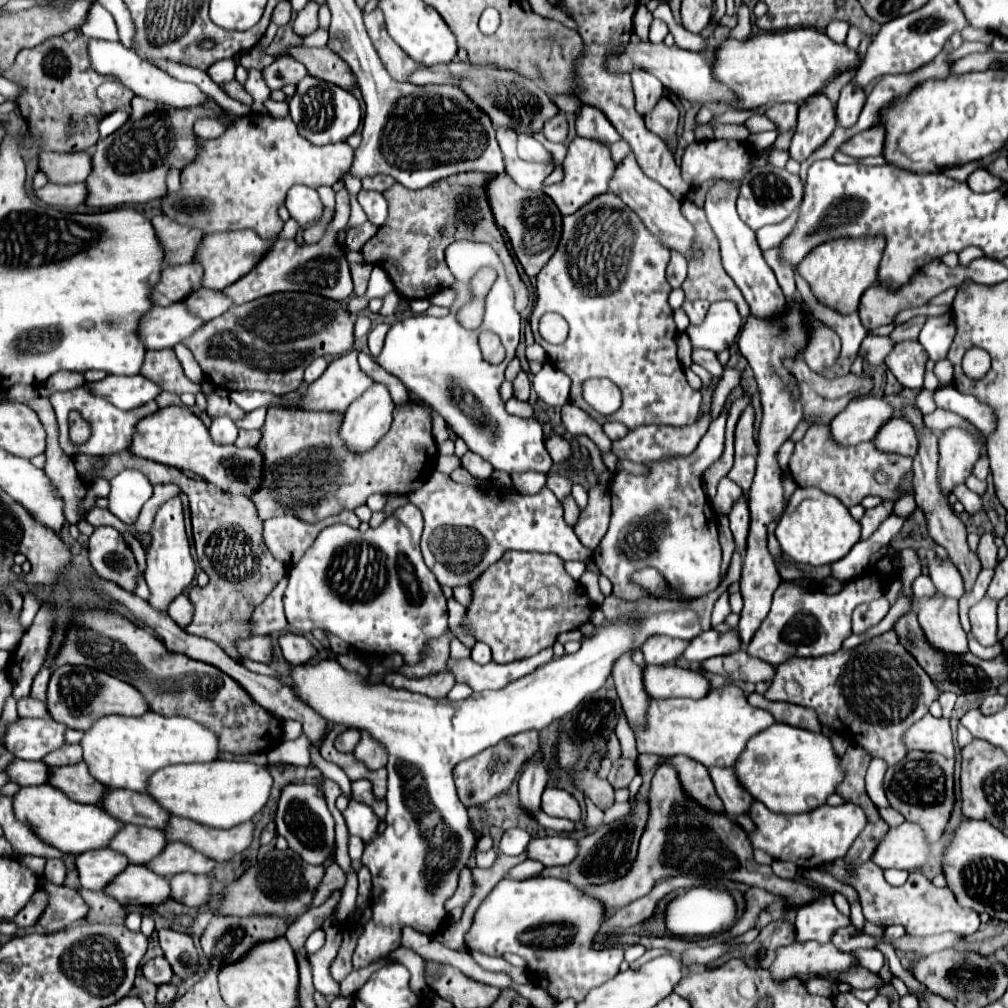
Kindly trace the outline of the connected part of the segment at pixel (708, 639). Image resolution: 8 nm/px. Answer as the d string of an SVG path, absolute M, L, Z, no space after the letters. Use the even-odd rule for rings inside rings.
M705 630L697 638L689 640L683 658L689 662L703 662L713 656L725 656L733 654L741 648L739 636L735 632L729 634L719 634L715 630Z

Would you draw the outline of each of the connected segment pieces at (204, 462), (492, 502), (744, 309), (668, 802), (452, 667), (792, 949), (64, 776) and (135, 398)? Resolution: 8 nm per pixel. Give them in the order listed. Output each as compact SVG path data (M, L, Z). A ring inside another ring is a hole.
M185 406L159 408L155 414L143 418L137 424L135 440L131 442L129 450L141 458L193 472L195 476L215 484L229 496L251 498L261 488L261 482L263 482L261 468L265 462L257 446L237 448L235 444L229 444L229 446L215 444L207 426L193 414L191 408L185 408Z
M435 472L419 490L409 494L409 500L425 518L421 550L425 564L441 586L471 586L487 566L495 564L507 550L551 552L561 560L579 562L587 562L593 556L593 550L583 546L573 528L565 524L563 506L561 502L557 506L557 498L547 486L533 496L517 492L515 496L505 498L493 482L483 488L467 486Z
M683 200L683 216L695 226L697 230L697 246L701 246L703 250L703 256L697 260L697 262L689 262L689 276L687 280L683 282L683 292L685 292L685 298L687 300L695 300L695 298L703 298L703 300L709 300L709 302L717 302L717 300L731 300L737 304L737 310L741 314L741 318L747 318L749 316L749 304L745 302L741 290L737 288L737 284L727 276L727 272L723 270L721 266L721 256L719 256L719 248L717 248L717 242L715 242L715 234L705 218L705 212L701 208L697 208L695 204L691 204L689 200Z
M669 762L661 764L653 776L649 790L649 820L647 828L641 836L639 852L629 868L625 878L617 878L607 882L605 886L587 886L583 892L595 896L605 902L607 914L613 914L617 908L645 896L651 892L657 880L673 878L673 876L689 876L689 878L727 878L735 882L743 882L747 886L759 886L769 890L771 894L785 896L793 906L801 906L811 902L819 892L811 890L803 882L783 880L771 872L771 866L759 866L753 860L753 848L747 832L733 822L723 812L713 812L701 806L695 798L685 794L681 780L677 778L677 770Z
M551 648L543 650L541 654L529 660L519 660L511 664L497 664L492 660L481 666L471 658L449 658L449 672L455 676L455 682L471 686L473 692L483 692L483 690L503 688L509 682L523 678L525 674L533 672L533 668L548 663L551 658L553 658Z
M805 942L777 948L775 960L769 966L771 978L775 982L785 982L793 976L809 976L809 974L825 974L833 970L851 968L855 958L851 954L839 952L833 944Z
M85 762L53 768L49 784L61 788L71 800L79 804L101 804L103 796L107 794L107 788L91 778Z
M107 374L103 380L93 382L89 388L121 410L135 410L137 406L155 400L163 392L161 386L157 386L155 382L147 380L141 374L135 376Z

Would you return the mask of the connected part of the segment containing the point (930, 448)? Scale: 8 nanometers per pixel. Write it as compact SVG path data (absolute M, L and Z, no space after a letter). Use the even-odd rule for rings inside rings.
M905 408L905 418L909 422L913 422L919 428L919 438L921 438L921 448L919 452L913 456L913 486L915 486L915 502L917 506L923 510L925 520L927 520L927 532L929 536L941 544L949 558L955 562L955 566L959 568L963 580L965 580L965 590L973 588L973 582L977 578L977 574L981 572L981 562L977 558L975 552L971 552L971 548L967 546L967 528L963 524L963 520L953 512L947 494L941 490L941 484L937 480L937 462L939 462L939 452L937 452L937 434L931 432L929 428L923 426L921 420L921 412L917 408Z

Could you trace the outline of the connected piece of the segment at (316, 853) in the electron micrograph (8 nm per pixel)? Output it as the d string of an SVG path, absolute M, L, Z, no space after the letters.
M293 782L285 784L281 790L275 824L277 834L283 836L289 842L289 848L305 862L313 866L331 864L331 856L335 852L335 822L321 790L317 790L315 786L303 786Z

